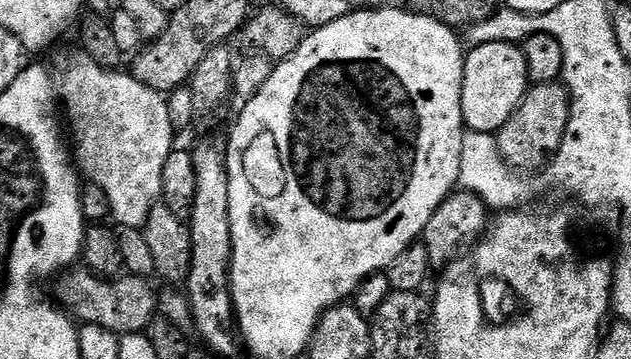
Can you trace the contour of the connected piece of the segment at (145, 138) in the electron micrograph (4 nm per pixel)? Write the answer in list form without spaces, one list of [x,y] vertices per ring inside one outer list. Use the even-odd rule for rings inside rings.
[[[76,53],[71,55],[63,63],[63,87],[61,83],[61,107],[67,110],[67,119],[71,122],[71,135],[75,138],[75,147],[73,143],[73,159],[77,164],[78,170],[90,182],[101,185],[101,190],[105,192],[105,197],[109,197],[109,205],[111,206],[110,218],[116,219],[119,227],[137,227],[142,228],[143,222],[149,217],[149,213],[154,209],[155,204],[160,202],[163,190],[161,189],[161,173],[165,169],[165,160],[168,159],[169,153],[176,146],[175,135],[177,129],[172,125],[169,117],[169,109],[167,108],[167,99],[164,92],[154,91],[145,85],[141,85],[141,81],[134,79],[130,73],[124,73],[119,69],[108,69],[97,65],[97,61],[93,61],[93,57]]]

